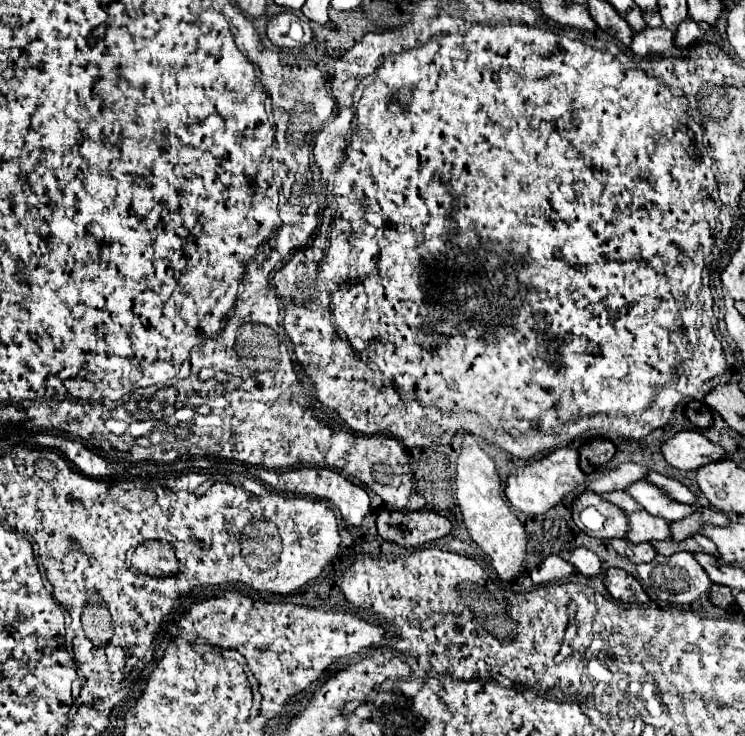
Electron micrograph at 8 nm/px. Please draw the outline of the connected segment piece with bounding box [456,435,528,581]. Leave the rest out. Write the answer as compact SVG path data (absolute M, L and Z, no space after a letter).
M466 435L462 453L456 461L456 499L464 517L464 523L478 543L478 547L492 559L492 565L502 581L512 581L520 575L526 559L528 535L518 517L510 511L506 499L502 499L502 483L496 473L494 461L480 449L474 435Z

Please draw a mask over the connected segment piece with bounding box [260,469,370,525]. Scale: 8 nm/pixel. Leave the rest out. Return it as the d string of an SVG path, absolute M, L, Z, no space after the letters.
M290 469L286 473L284 471L262 471L260 479L264 483L270 483L276 491L308 495L308 497L316 497L326 503L334 503L336 509L340 509L342 517L352 525L360 525L362 519L370 513L370 497L366 489L360 485L354 485L352 481L348 481L338 471L332 471L332 469Z

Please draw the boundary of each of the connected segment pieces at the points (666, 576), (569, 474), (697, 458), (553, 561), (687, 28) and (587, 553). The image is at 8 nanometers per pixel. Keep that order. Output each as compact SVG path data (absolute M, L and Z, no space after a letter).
M674 553L670 557L656 555L654 561L638 565L636 571L638 571L642 587L650 595L656 595L658 599L668 601L668 603L692 603L694 599L698 599L702 593L706 593L712 587L708 573L704 573L704 569L694 559L692 553Z
M562 447L562 449L556 449L554 453L550 453L548 457L534 461L530 465L526 465L524 469L514 471L506 481L504 493L514 509L518 509L526 515L546 515L552 507L562 503L562 499L568 493L574 493L578 489L578 485L584 485L584 481L586 481L586 475L580 469L578 451Z
M680 431L662 445L664 459L678 469L698 471L708 463L728 459L724 447L708 441L700 431Z
M558 555L546 557L540 563L538 569L534 569L529 573L529 577L535 586L550 583L550 581L560 581L560 579L564 579L564 577L568 577L568 575L574 573L574 567L568 561L560 559Z
M688 19L688 21L684 21L684 25L680 25L680 29L676 31L674 43L676 43L678 49L686 49L686 47L690 47L694 41L698 41L698 39L702 39L702 31L700 31L700 27L698 27L696 21Z
M574 549L574 551L570 551L568 561L586 577L596 577L600 573L600 559L590 549Z

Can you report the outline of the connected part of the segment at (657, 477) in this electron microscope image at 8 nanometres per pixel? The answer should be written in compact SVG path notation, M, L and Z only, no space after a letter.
M650 471L650 473L648 473L648 481L654 483L654 485L658 485L658 487L662 487L662 489L666 489L666 493L668 493L672 499L676 499L676 501L696 503L694 493L692 493L688 487L684 487L682 483L678 483L676 479L670 479L670 477L664 477L664 475L656 473L656 471Z

